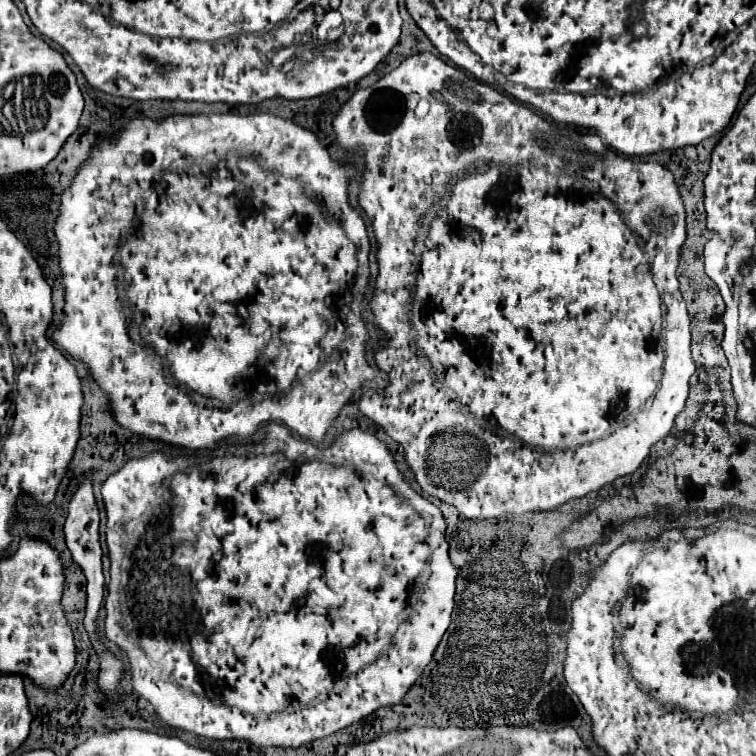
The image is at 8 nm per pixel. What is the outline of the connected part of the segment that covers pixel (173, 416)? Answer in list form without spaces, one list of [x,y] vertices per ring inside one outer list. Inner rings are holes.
[[[179,114],[179,116],[165,118],[163,122],[153,122],[149,118],[129,120],[121,132],[117,132],[109,140],[101,140],[93,148],[93,154],[87,160],[87,164],[77,170],[73,184],[61,194],[61,206],[59,206],[59,218],[55,224],[55,234],[59,240],[59,250],[61,250],[59,266],[63,272],[67,300],[65,300],[65,308],[63,308],[65,320],[53,332],[51,338],[61,348],[65,348],[69,354],[73,354],[73,358],[79,358],[89,364],[95,382],[109,394],[111,412],[113,412],[115,420],[123,428],[129,428],[135,434],[141,434],[141,436],[147,436],[153,440],[163,440],[173,446],[197,450],[197,448],[207,448],[227,436],[249,436],[265,422],[283,422],[291,432],[295,432],[307,440],[321,442],[329,424],[339,416],[341,408],[349,402],[351,394],[365,382],[379,380],[377,370],[371,368],[365,360],[365,340],[369,336],[363,326],[363,318],[357,318],[357,298],[353,298],[353,302],[349,298],[349,286],[353,280],[355,280],[355,284],[351,286],[351,294],[355,294],[357,290],[365,290],[367,280],[369,280],[369,266],[367,266],[369,238],[367,238],[363,218],[347,202],[349,176],[351,176],[351,168],[335,164],[331,160],[327,148],[317,140],[317,136],[313,132],[297,126],[291,120],[277,118],[271,114],[255,114],[255,116],[235,116],[235,114],[181,116]],[[165,192],[171,196],[169,200],[165,200]],[[315,200],[325,204],[329,208],[329,216],[337,216],[337,220],[341,220],[341,224],[337,220],[329,222],[329,218],[321,212],[321,206]],[[133,218],[135,218],[135,223],[139,220],[141,224],[135,226],[135,232],[131,236],[131,220]],[[129,224],[130,236],[127,237],[124,234],[127,234],[125,231]],[[117,250],[119,250],[121,264],[117,262]],[[169,364],[171,364],[169,374],[178,385],[169,383],[167,379]]]

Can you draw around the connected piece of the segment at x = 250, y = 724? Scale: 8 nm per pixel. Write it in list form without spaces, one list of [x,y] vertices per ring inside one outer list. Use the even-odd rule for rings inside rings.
[[[271,424],[259,452],[247,456],[213,456],[195,464],[193,456],[167,456],[165,452],[157,450],[129,460],[101,486],[107,510],[105,534],[111,562],[111,582],[105,598],[105,636],[127,654],[133,676],[131,684],[163,720],[165,736],[177,736],[191,746],[211,752],[214,752],[214,740],[241,740],[253,746],[301,748],[317,738],[331,736],[349,724],[359,722],[383,706],[399,704],[421,676],[423,668],[431,662],[435,648],[451,624],[451,612],[455,606],[455,580],[459,572],[449,558],[445,520],[435,504],[425,500],[411,488],[411,484],[403,480],[395,456],[385,448],[385,470],[379,470],[377,476],[369,472],[367,462],[355,462],[361,452],[351,454],[351,462],[345,464],[295,456],[295,446],[285,448],[285,444],[295,444],[287,442],[291,440],[289,434],[291,432],[283,426]],[[425,572],[429,578],[421,584],[419,576],[425,576]]]

